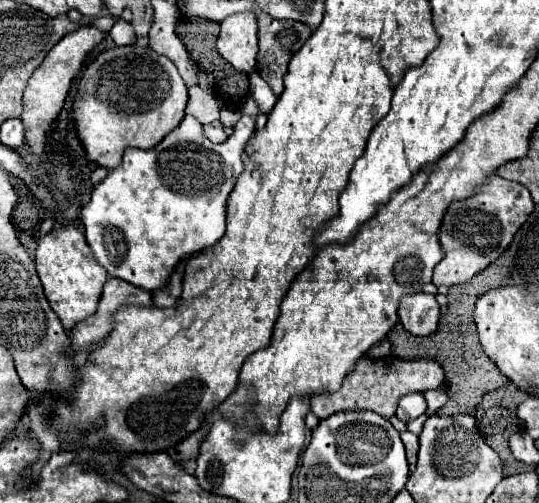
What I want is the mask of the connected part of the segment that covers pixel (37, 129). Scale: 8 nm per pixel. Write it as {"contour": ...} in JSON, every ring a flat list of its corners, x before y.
{"contour":[[87,26,87,28,79,28,71,34,67,34,63,40,57,42,57,46,53,46,53,50,47,54,47,58,43,60,43,64,33,72,27,88,25,88,25,96,23,96,23,114,21,120,25,124,25,142,31,146,31,150,45,160,45,150,47,146,47,128,51,126,51,122,57,118,59,110,63,108,63,102,67,98,71,80,77,76,85,56,89,50,93,50,95,44,99,44,105,38,105,32]]}

